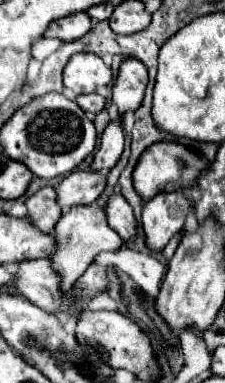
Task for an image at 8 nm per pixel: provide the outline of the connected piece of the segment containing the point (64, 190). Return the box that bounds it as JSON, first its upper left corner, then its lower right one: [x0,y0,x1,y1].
[58,171,106,209]

